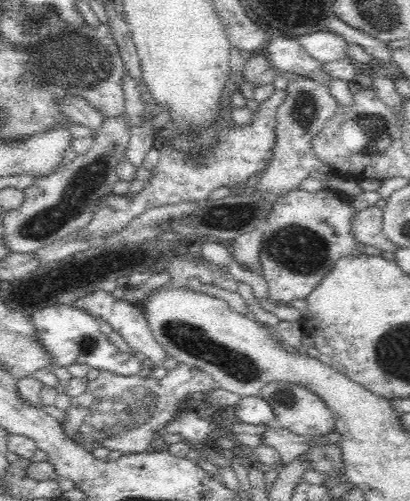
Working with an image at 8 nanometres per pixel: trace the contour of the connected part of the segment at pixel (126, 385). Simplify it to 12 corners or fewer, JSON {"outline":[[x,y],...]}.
{"outline":[[178,363],[160,379],[101,370],[62,430],[102,460],[152,449],[191,393]]}

